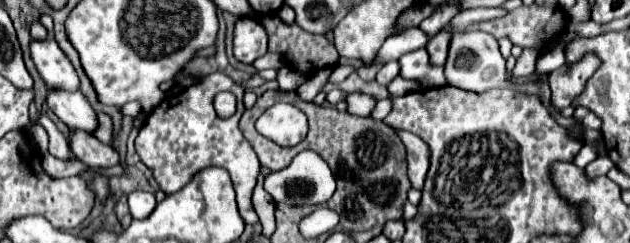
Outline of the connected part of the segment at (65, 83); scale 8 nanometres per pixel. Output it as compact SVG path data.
M55 39L47 41L33 41L31 55L35 67L49 89L63 89L63 91L79 91L79 77L75 67L71 65L69 57L61 51Z

